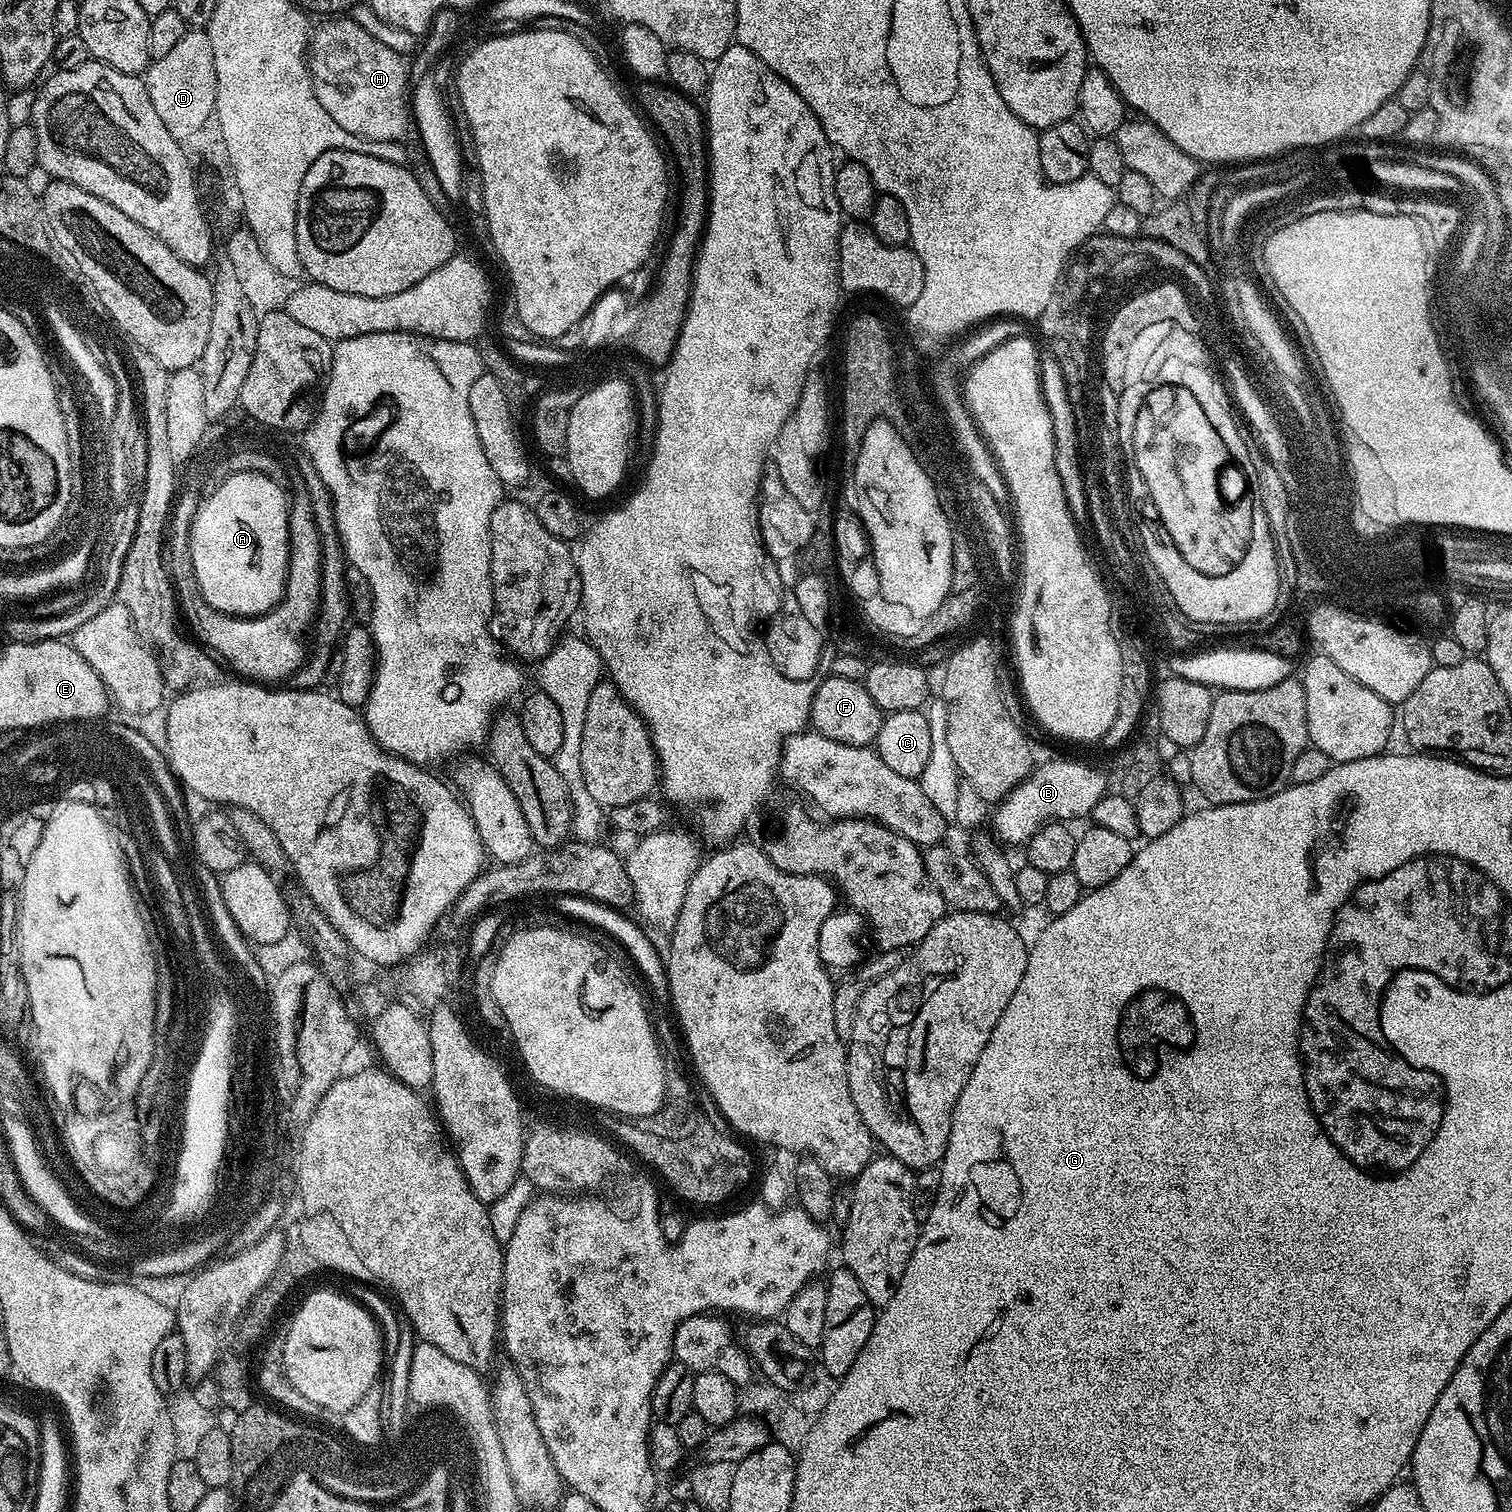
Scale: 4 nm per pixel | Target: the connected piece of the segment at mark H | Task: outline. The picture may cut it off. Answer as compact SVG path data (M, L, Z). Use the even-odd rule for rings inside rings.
M332 18L329 24L315 29L310 40L311 71L314 73L315 90L324 104L324 109L342 126L342 130L350 130L350 134L358 134L374 142L387 140L403 141L410 130L410 68L394 49L383 44L372 32L367 32L360 24L352 20Z

